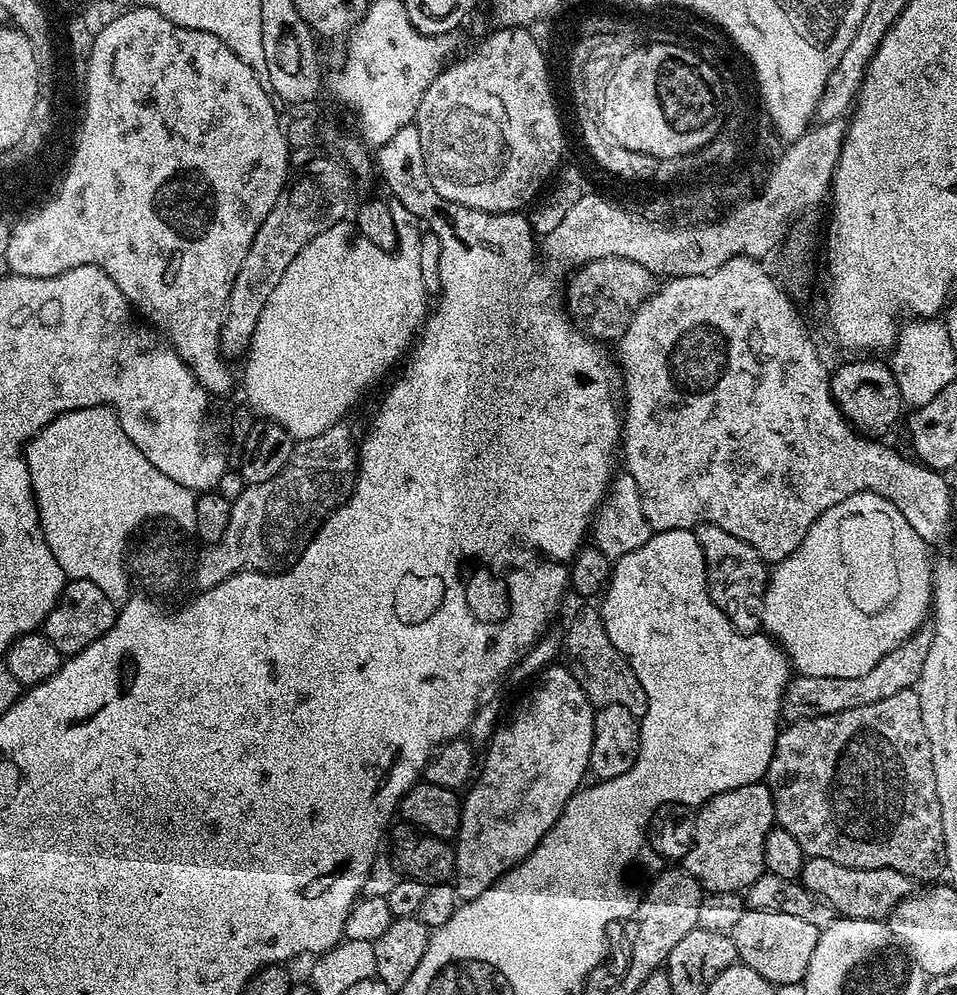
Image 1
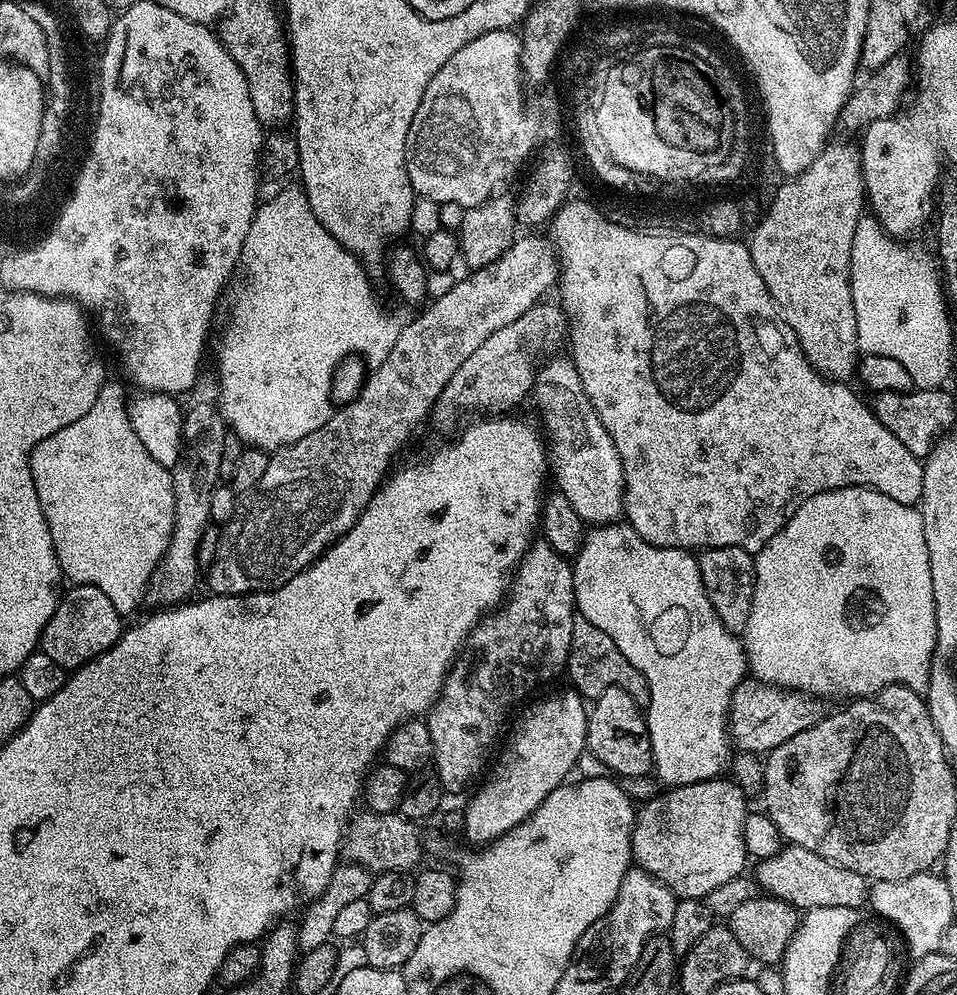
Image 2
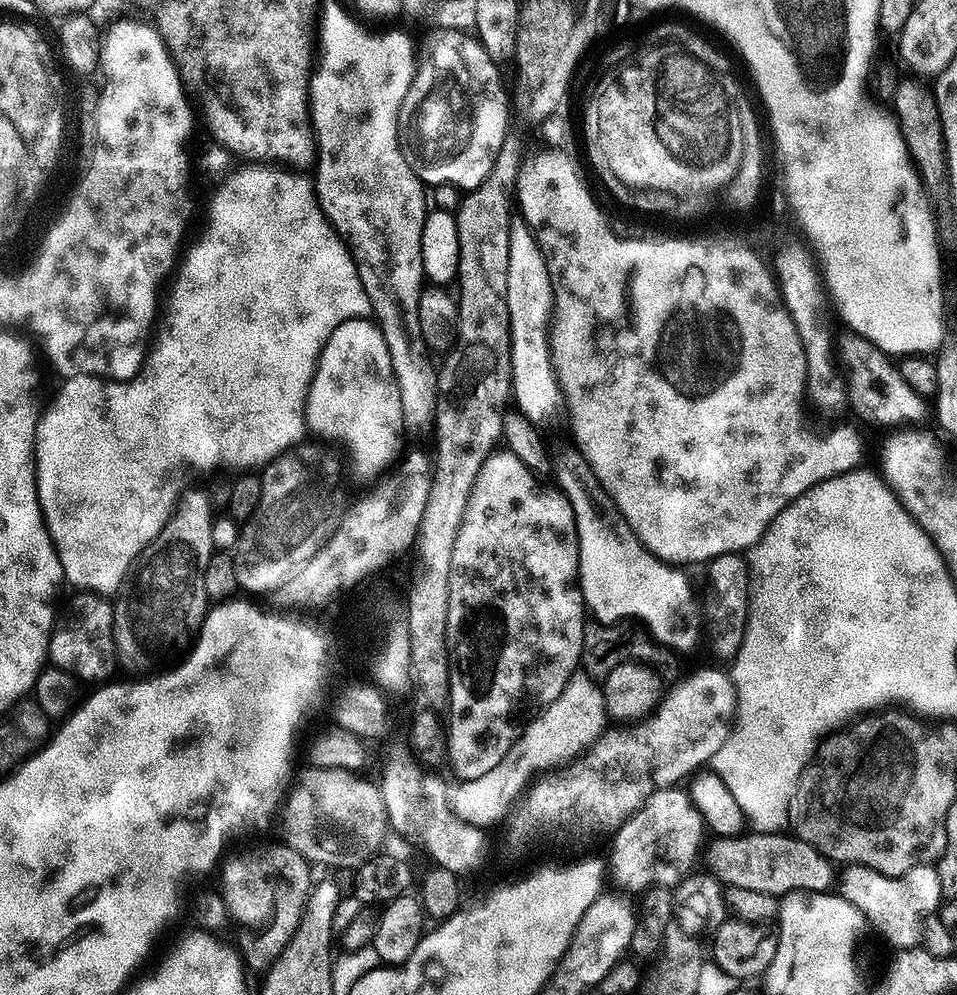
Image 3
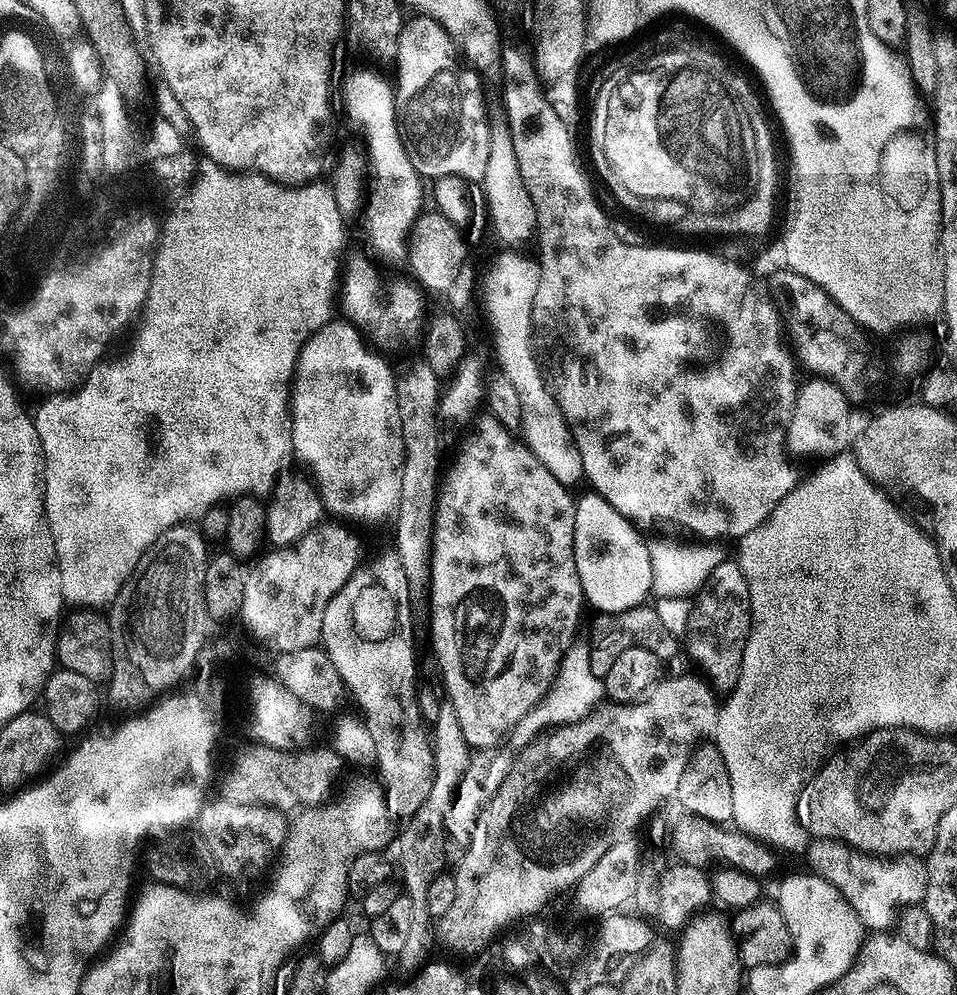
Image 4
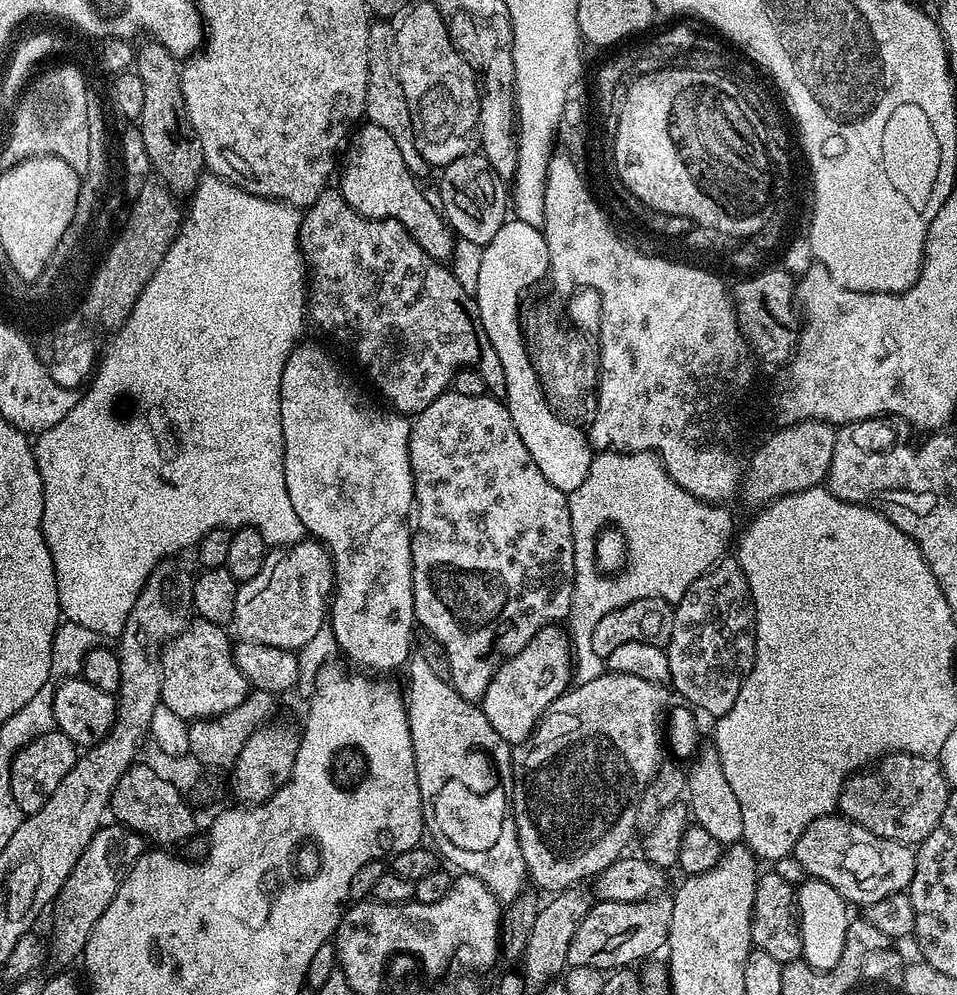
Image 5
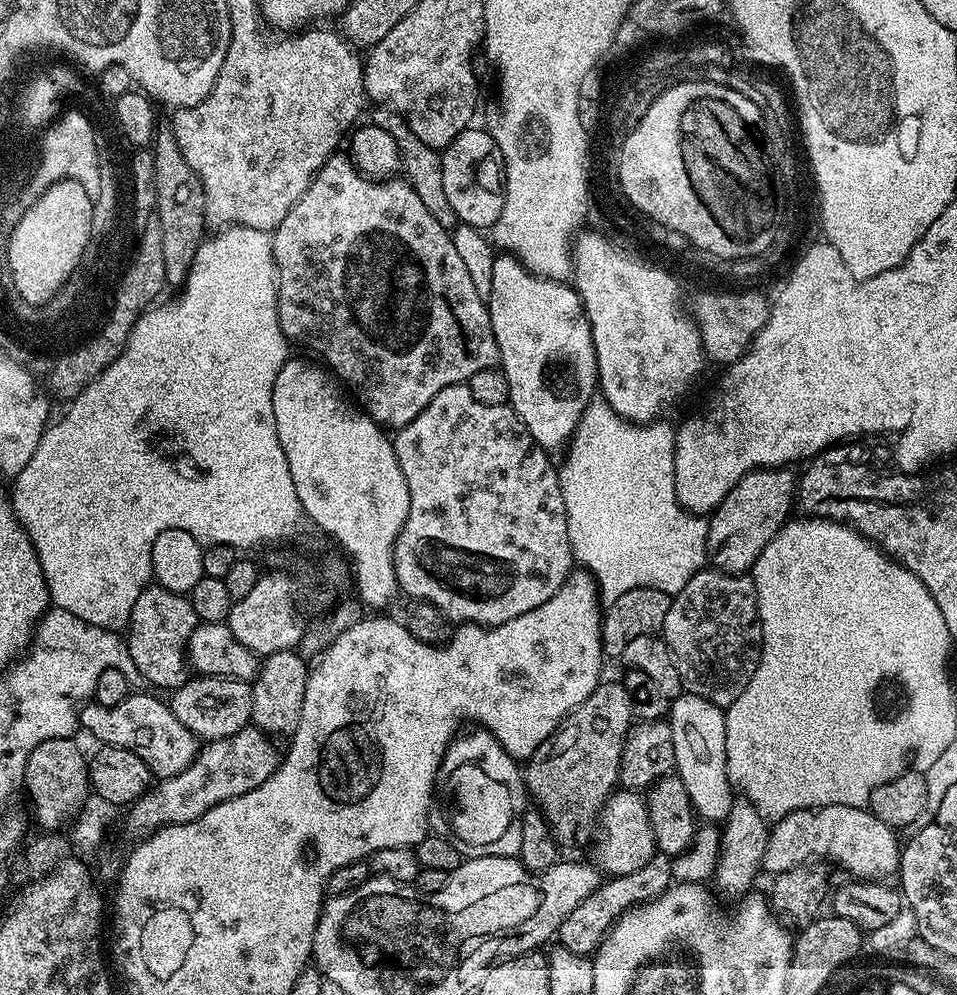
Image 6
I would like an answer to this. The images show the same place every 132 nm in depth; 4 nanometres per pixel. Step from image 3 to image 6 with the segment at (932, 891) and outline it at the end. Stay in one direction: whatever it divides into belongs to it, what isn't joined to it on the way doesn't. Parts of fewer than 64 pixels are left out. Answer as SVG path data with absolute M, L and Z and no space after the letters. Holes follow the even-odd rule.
M822 806L794 810L771 825L762 868L765 873L779 874L809 863L813 858L820 862L833 860L853 872L853 877L876 882L899 869L902 844L896 841L896 836L897 833L868 808Z

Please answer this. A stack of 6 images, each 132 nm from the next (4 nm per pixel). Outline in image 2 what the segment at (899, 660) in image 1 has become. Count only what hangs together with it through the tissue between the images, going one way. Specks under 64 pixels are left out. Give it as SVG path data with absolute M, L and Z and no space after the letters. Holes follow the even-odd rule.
M741 682L732 693L731 704L740 704L736 708L736 728L731 737L736 744L748 754L767 754L773 752L782 742L794 738L794 734L802 734L802 730L810 730L826 715L825 701L818 696L793 694L788 690L773 690L758 682Z

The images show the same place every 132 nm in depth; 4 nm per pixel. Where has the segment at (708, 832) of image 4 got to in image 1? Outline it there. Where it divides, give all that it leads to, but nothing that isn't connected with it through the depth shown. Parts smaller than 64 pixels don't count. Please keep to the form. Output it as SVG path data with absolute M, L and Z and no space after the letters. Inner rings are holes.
M813 856L804 861L802 883L811 896L829 904L833 913L850 919L884 920L891 917L900 903L914 892L912 877L896 870L838 866L838 862L830 862L830 858Z

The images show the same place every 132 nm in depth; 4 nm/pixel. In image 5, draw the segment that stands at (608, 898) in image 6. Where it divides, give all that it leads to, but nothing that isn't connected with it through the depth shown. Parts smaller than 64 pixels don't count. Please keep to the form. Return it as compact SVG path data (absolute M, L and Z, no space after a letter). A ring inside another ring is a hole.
M657 894L638 902L618 902L602 900L593 903L586 918L576 928L570 942L568 964L590 966L601 970L615 970L635 965L635 960L652 958L656 951L663 949L668 942L670 918L672 917L672 896Z

